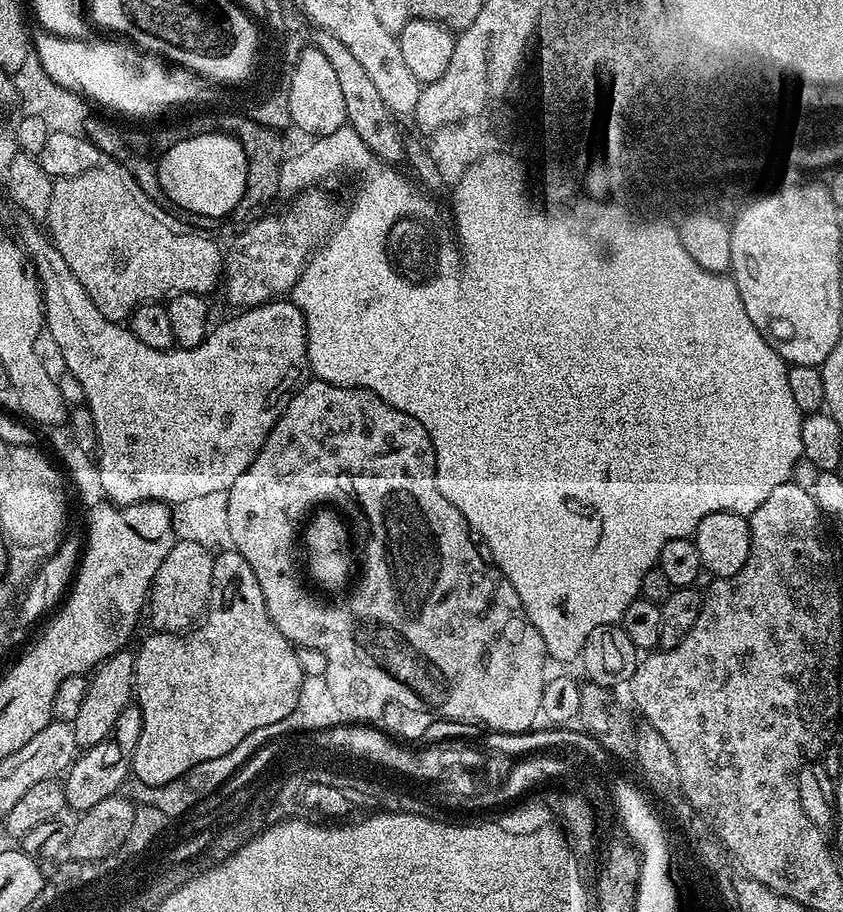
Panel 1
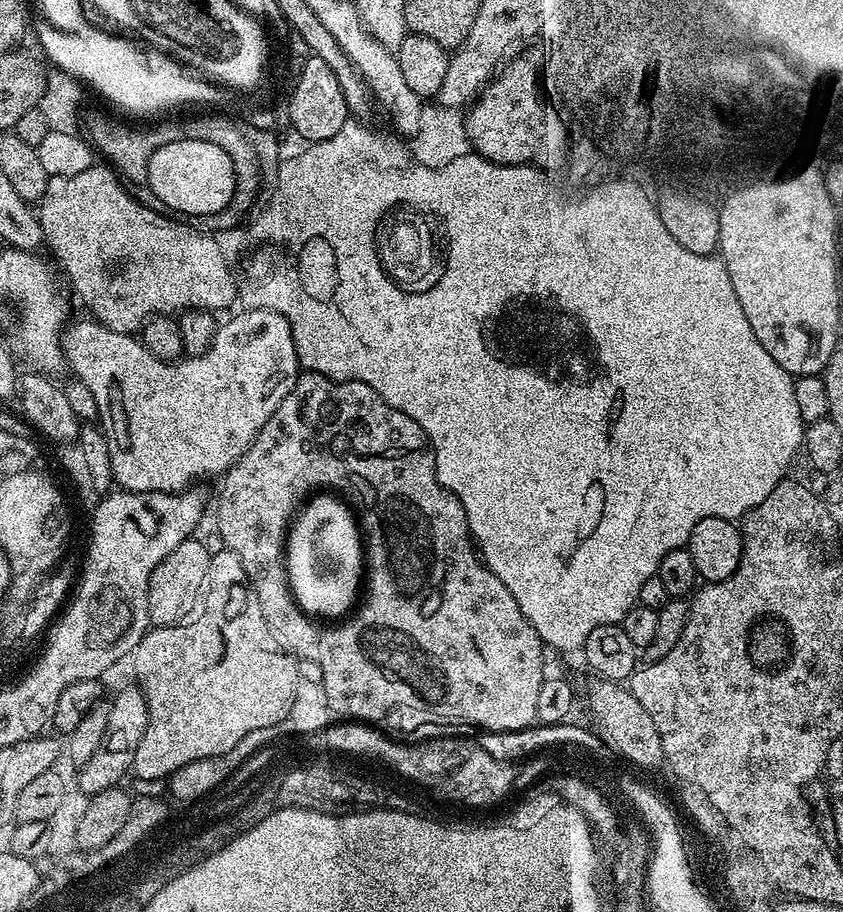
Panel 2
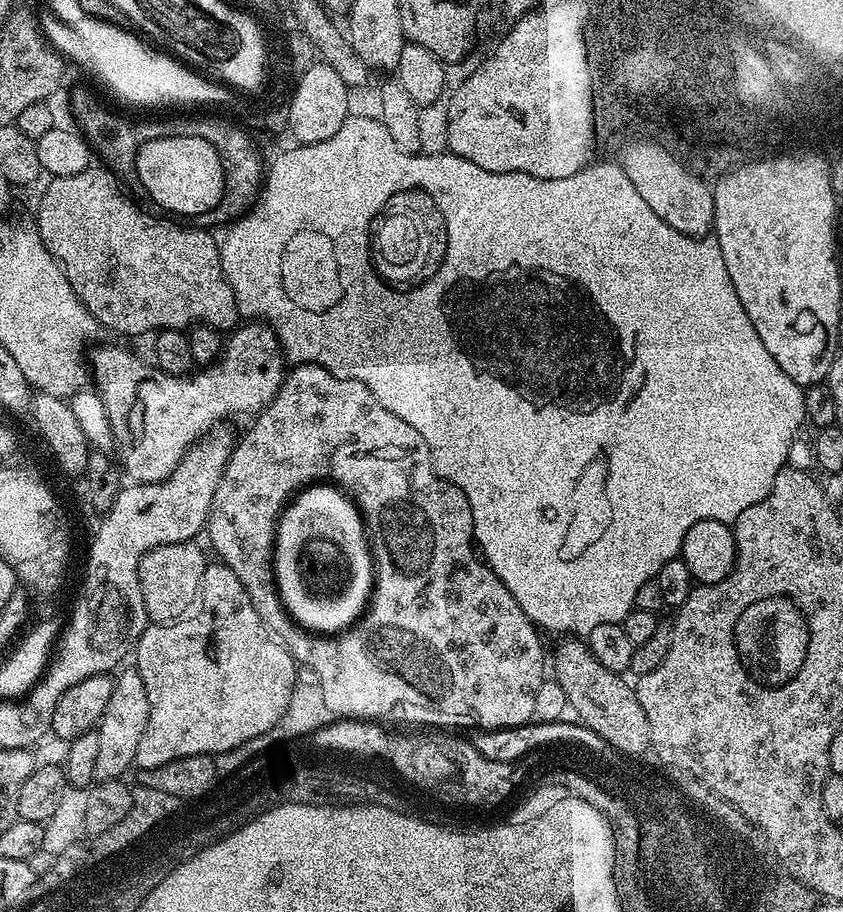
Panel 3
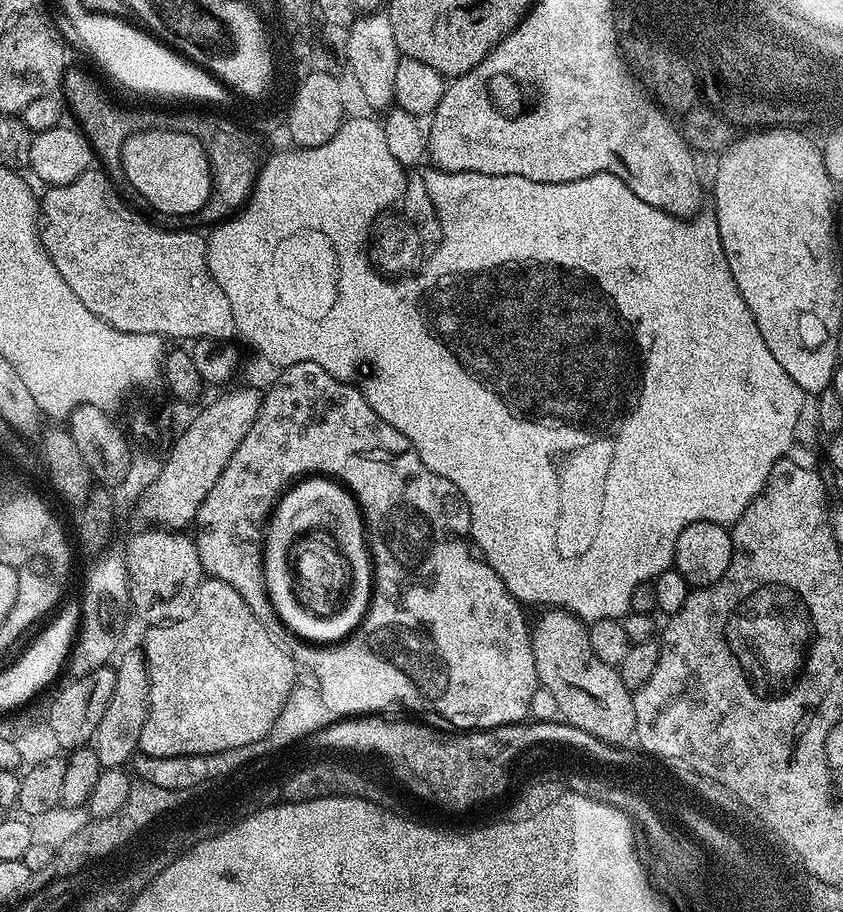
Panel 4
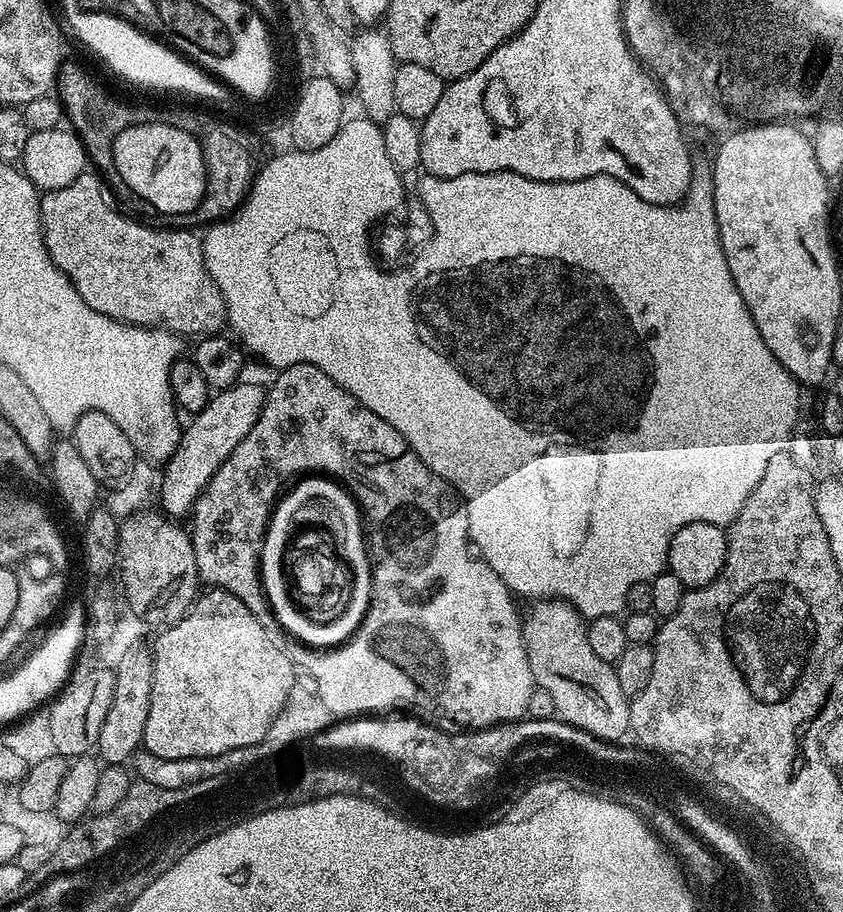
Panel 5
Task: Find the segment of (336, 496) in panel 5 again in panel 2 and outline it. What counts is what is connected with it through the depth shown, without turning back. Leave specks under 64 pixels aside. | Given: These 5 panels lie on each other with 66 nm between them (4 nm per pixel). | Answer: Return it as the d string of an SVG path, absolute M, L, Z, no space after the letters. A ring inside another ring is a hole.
M332 494L313 495L295 513L284 546L284 565L288 567L288 585L292 596L296 600L296 605L313 618L343 617L357 603L358 593L362 588L362 573L366 568L366 556L362 551L362 532L353 509L343 499L328 495ZM326 554L328 554L328 564L332 554L332 568L328 568L328 576L326 576Z

